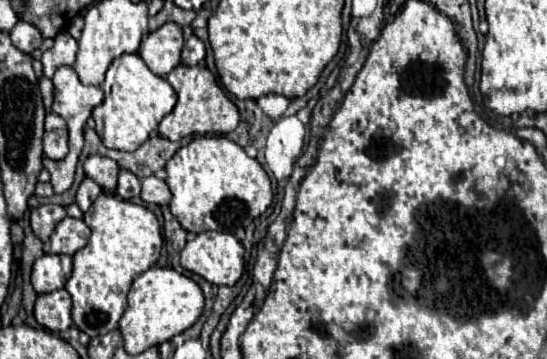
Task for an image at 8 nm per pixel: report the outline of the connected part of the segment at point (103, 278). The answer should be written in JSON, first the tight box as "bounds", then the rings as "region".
{"bounds":[66,194,162,338],"region":[[[100,194],[84,214],[92,236],[88,244],[74,254],[72,276],[66,290],[72,296],[72,320],[90,338],[104,336],[118,328],[118,320],[126,310],[126,294],[132,282],[156,264],[162,250],[162,232],[156,216],[140,206],[118,196]]]}

